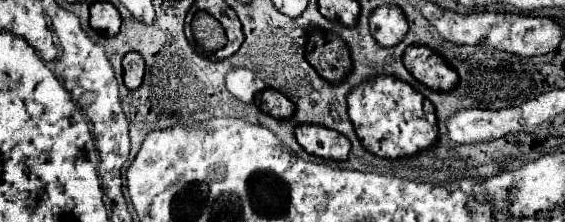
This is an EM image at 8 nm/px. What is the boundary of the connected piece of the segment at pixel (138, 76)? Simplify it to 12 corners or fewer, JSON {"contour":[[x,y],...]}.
{"contour":[[126,53],[124,85],[136,89],[144,77],[144,59],[140,53]]}

